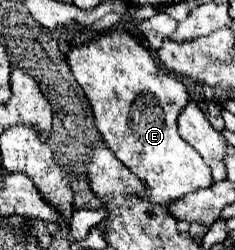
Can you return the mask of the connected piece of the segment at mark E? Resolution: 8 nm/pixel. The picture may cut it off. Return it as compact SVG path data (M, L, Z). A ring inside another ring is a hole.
M111 30L105 36L81 44L67 54L69 68L85 92L97 130L107 148L143 182L149 200L167 204L213 184L211 170L203 158L177 132L177 116L187 104L185 84L163 72L151 52L125 30Z

